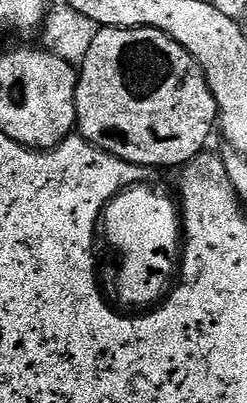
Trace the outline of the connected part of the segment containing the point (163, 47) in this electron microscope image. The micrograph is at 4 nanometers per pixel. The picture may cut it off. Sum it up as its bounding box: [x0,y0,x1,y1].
[75,27,219,171]

